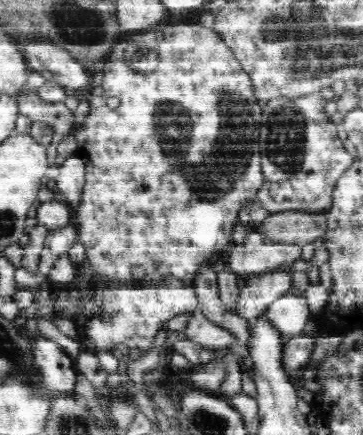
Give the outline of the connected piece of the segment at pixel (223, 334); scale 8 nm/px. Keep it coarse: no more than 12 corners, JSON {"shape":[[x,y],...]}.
{"shape":[[191,314],[187,338],[207,349],[225,349],[236,336],[205,318]]}

